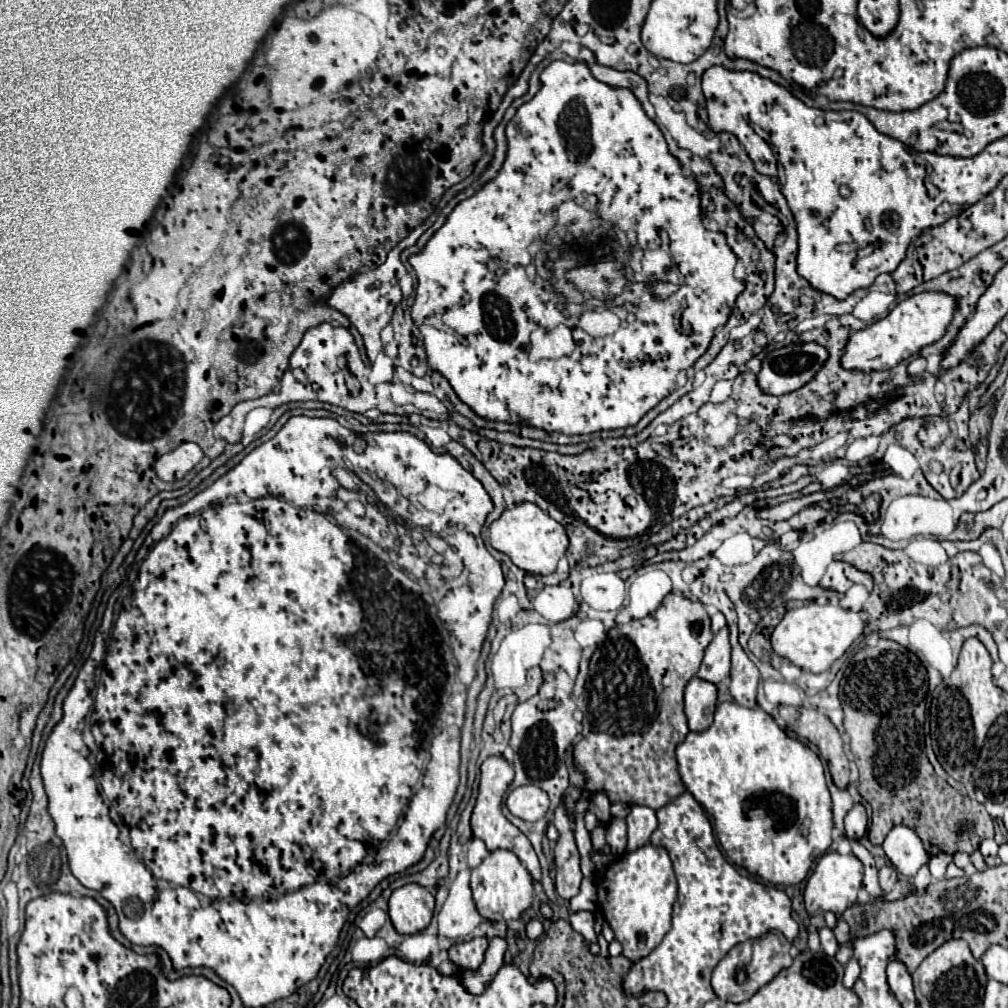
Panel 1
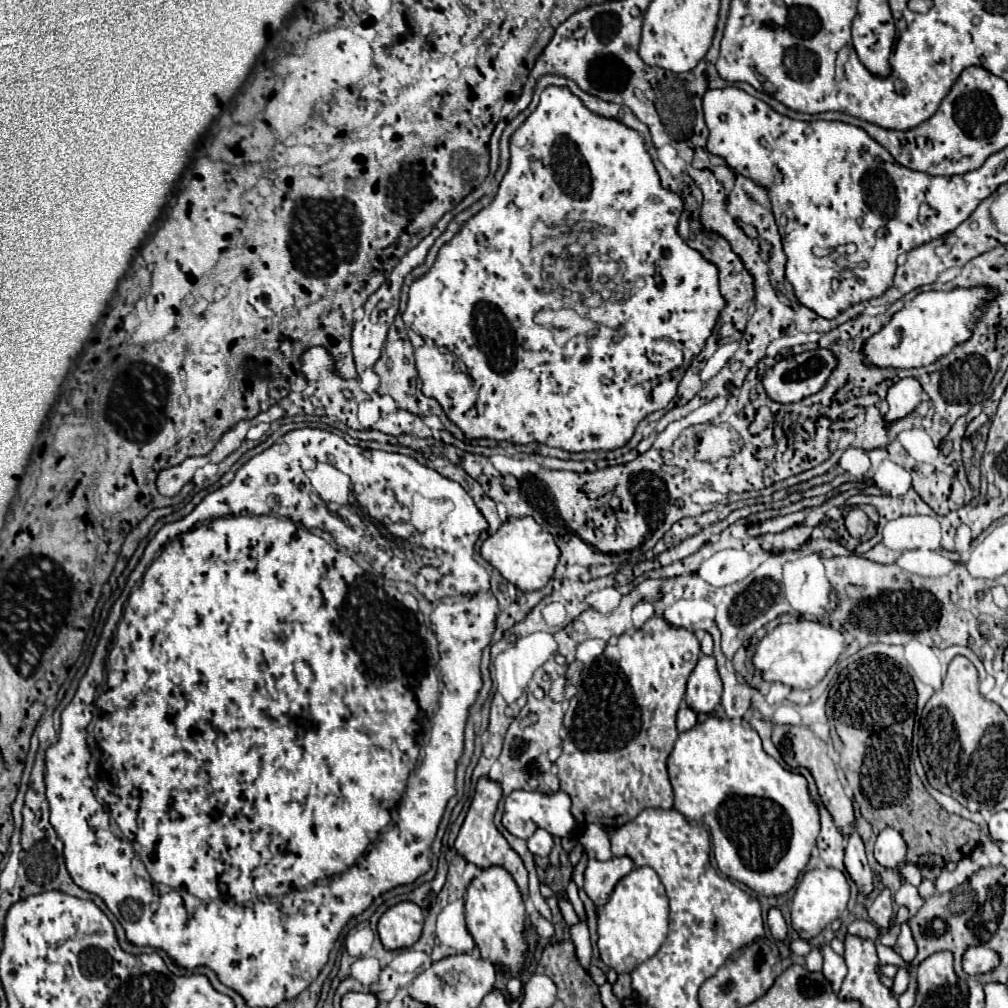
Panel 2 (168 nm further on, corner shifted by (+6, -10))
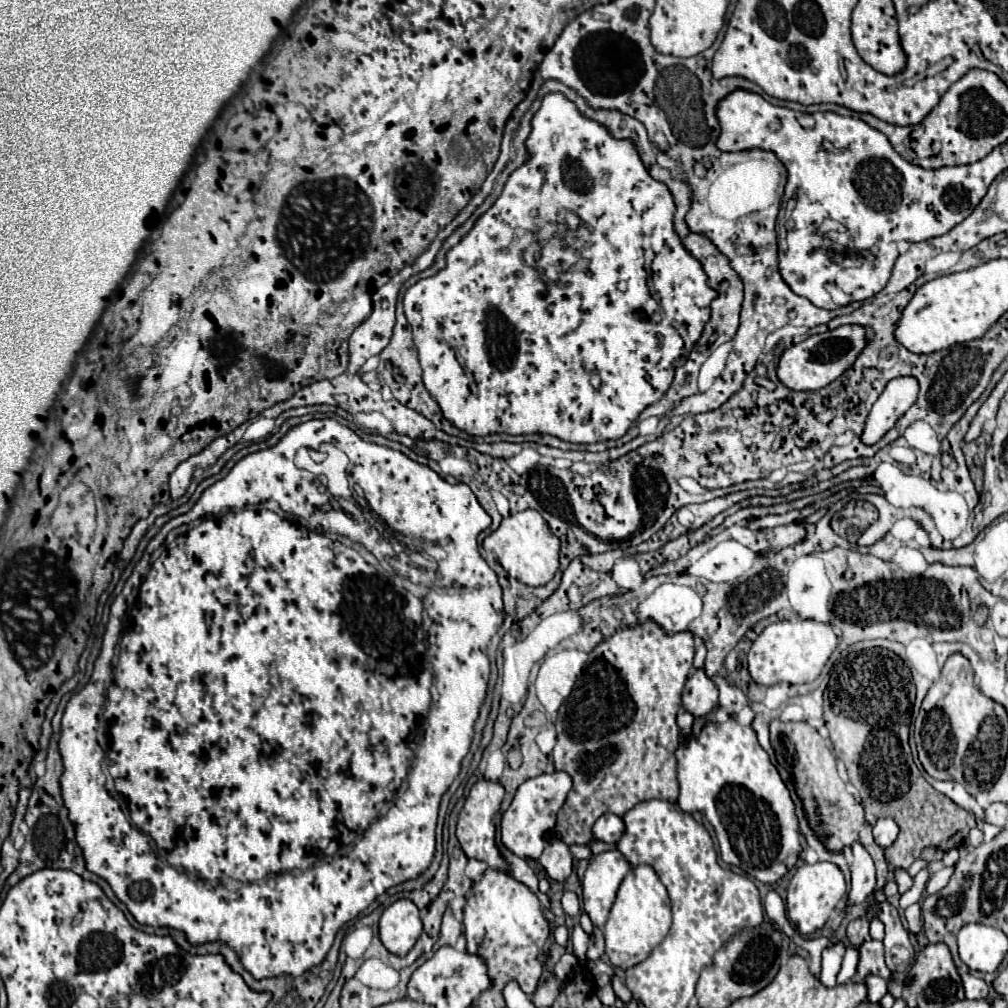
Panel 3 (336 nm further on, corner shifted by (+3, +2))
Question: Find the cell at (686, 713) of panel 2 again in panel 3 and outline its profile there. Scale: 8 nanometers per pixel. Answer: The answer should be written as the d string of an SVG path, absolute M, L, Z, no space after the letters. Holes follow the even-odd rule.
M681 711L681 713L677 715L677 723L679 723L681 733L683 733L685 737L689 737L689 735L691 735L691 727L693 727L693 717L691 717L687 711Z

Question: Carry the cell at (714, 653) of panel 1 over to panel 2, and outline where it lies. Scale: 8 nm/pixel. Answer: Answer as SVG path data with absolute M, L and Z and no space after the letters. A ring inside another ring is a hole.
M702 655L688 679L686 705L698 713L710 713L720 697L722 681L716 673L716 659L712 655Z

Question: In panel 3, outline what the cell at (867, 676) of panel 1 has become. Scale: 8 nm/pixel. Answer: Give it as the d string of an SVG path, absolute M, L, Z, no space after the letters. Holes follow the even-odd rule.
M879 647L849 653L833 665L823 697L823 717L835 755L845 763L849 779L859 791L865 821L873 823L879 817L893 817L899 825L899 837L885 849L887 863L895 869L909 869L925 847L947 851L961 845L975 827L975 817L959 809L949 797L935 793L913 763L907 739L915 683L903 659Z

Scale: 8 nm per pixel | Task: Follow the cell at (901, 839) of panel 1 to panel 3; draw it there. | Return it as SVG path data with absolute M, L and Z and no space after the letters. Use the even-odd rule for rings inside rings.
M891 817L879 819L879 821L873 825L875 843L881 845L881 847L889 847L889 845L897 839L897 833L899 833L899 827L897 827L897 823L895 823Z

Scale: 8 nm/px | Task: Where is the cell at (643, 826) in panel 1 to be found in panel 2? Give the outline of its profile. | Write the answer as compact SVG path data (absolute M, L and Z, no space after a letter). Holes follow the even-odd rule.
M628 855L612 857L610 861L590 859L584 871L584 891L596 903L596 907L608 901L614 885L632 871L634 861Z

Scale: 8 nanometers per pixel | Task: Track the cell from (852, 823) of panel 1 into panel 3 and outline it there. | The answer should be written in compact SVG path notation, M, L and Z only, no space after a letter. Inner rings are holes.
M861 843L853 847L853 863L851 863L851 891L847 895L847 905L859 905L867 901L867 897L875 889L875 865L871 855L865 851Z

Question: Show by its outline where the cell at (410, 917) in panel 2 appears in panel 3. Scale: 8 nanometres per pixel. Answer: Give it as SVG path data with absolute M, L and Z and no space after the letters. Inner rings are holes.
M399 899L389 905L379 921L379 937L385 949L393 955L405 957L421 935L419 909L409 899Z

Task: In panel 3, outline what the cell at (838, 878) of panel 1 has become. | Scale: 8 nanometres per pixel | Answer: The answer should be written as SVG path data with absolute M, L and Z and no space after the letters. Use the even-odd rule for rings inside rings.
M815 863L815 865L801 865L789 887L787 887L787 899L785 899L785 909L787 909L787 919L791 925L797 929L801 935L811 935L817 929L825 925L829 919L831 911L837 907L837 903L845 897L845 877L839 871L837 865L833 863Z

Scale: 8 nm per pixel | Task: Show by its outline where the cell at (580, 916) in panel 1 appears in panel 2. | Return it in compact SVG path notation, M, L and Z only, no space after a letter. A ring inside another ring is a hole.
M558 895L558 907L560 907L560 913L562 913L562 917L564 917L564 921L566 921L566 925L568 925L568 927L572 927L572 925L580 923L580 917L576 915L576 911L574 911L572 903L570 903L564 895Z

